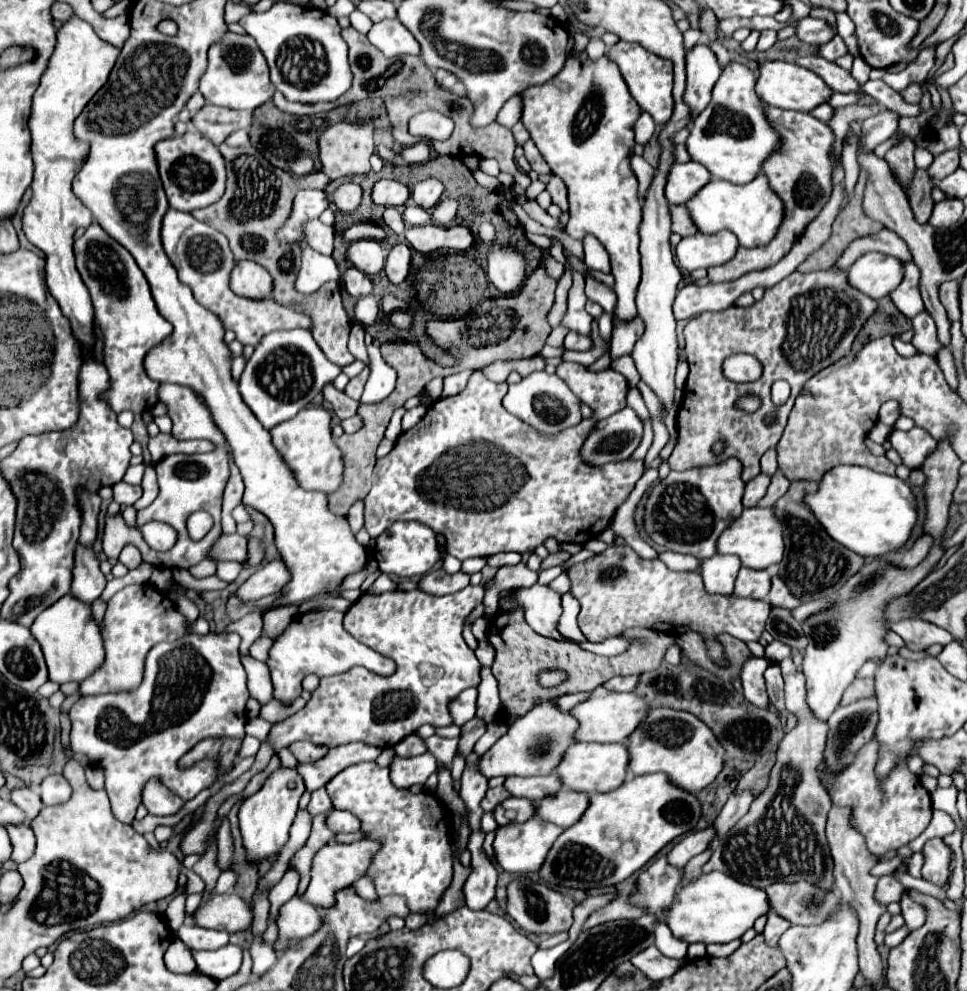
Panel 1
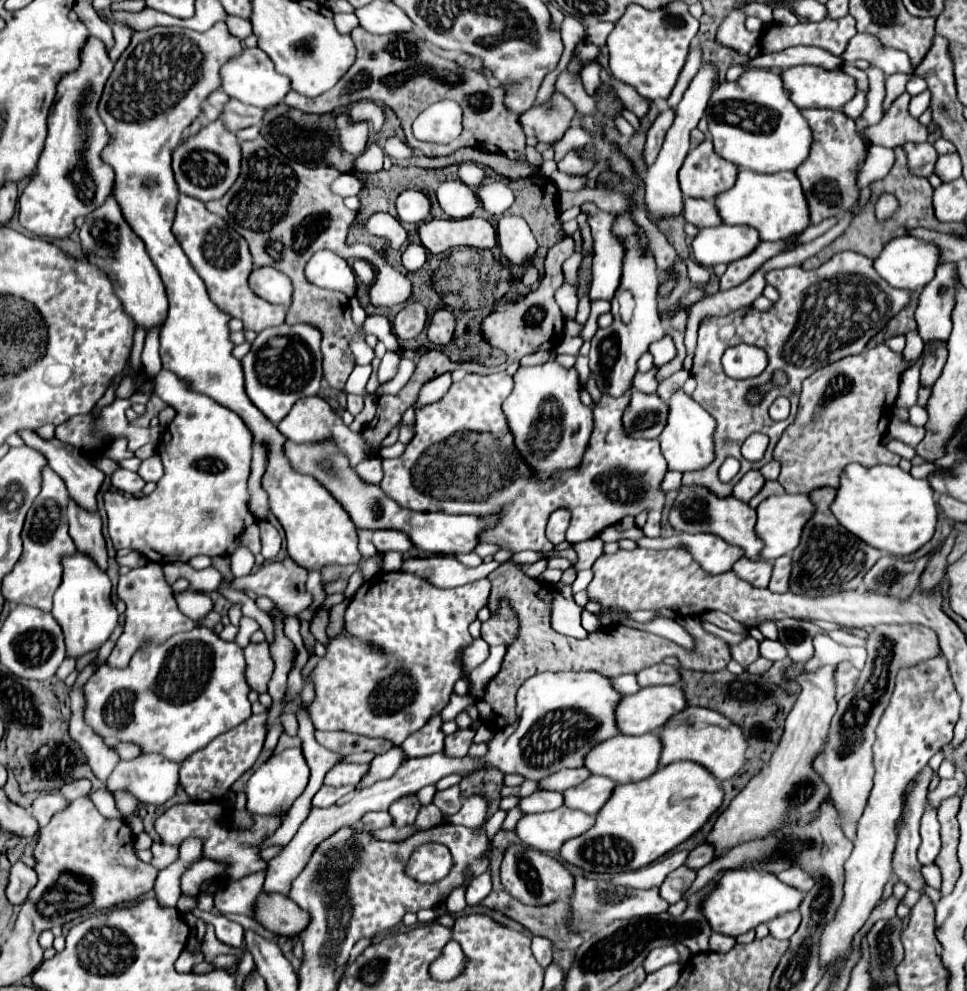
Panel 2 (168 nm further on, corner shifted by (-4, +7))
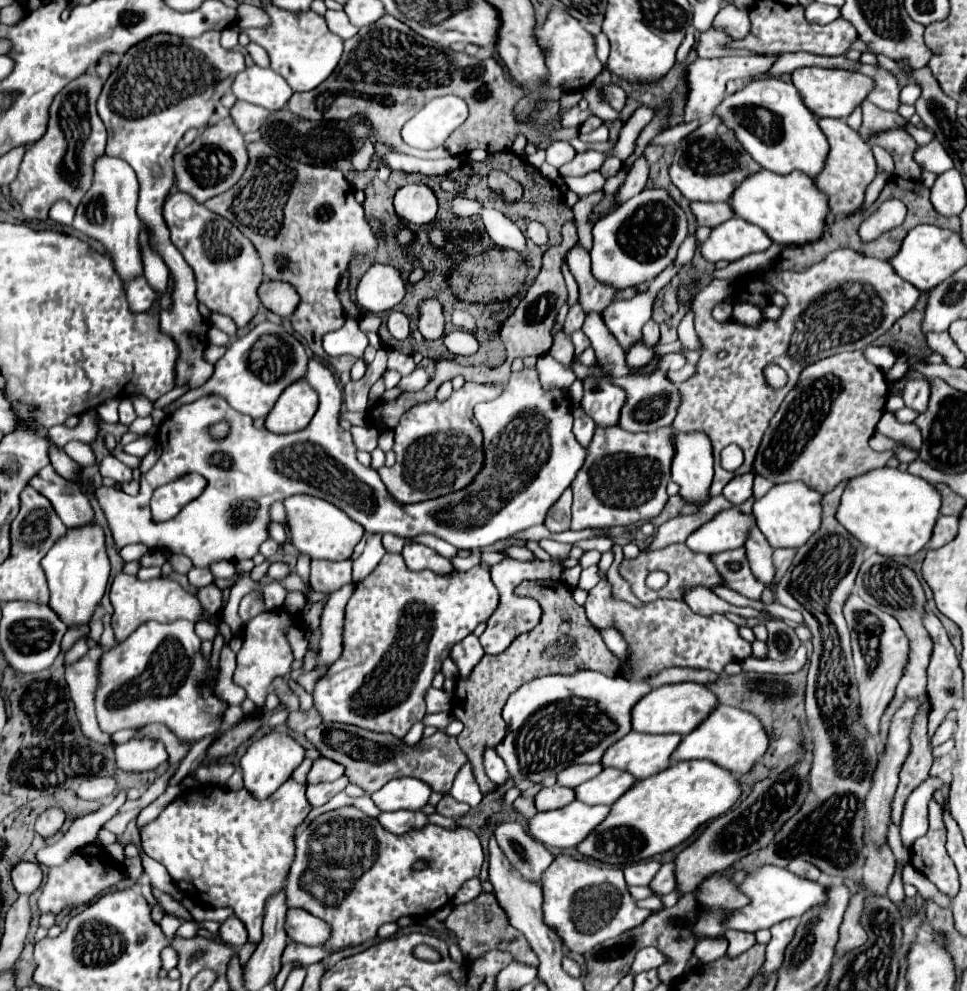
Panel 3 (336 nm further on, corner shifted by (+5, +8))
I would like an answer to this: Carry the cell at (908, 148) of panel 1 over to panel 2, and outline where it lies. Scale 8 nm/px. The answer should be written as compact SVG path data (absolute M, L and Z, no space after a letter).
M909 93L899 95L891 105L891 109L883 115L883 119L865 131L863 139L871 145L881 145L881 147L925 143L929 135L927 127L909 115L907 111L909 99L911 99Z

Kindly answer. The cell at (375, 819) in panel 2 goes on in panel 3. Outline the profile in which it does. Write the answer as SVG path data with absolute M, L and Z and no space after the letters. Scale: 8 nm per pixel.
M418 810L418 812L382 812L378 816L378 820L392 834L406 834L406 832L420 830L430 824L428 814L424 814L422 810Z

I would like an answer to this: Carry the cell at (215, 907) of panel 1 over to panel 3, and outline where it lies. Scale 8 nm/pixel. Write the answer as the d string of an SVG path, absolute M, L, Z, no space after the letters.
M288 910L286 916L286 934L294 942L306 944L306 946L324 946L326 940L330 940L332 928L328 922L310 916L308 912L302 910Z

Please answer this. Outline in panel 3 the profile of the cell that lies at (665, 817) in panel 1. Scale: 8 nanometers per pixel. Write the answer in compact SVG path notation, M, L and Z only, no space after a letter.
M712 760L676 762L664 772L640 780L630 792L618 798L610 816L576 850L586 858L606 864L630 864L652 858L682 844L704 822L726 814L740 794L738 778Z

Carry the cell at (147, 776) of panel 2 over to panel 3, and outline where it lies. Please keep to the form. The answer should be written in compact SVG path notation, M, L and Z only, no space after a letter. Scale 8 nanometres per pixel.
M132 738L126 744L116 746L116 760L118 768L124 772L144 772L156 770L168 760L168 754L160 740Z

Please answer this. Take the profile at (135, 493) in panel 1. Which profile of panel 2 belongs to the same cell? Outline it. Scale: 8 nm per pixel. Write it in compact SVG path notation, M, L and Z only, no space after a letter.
M117 469L111 477L111 483L117 491L127 493L127 495L137 495L145 485L145 481L139 477L139 473L133 473L127 469Z

